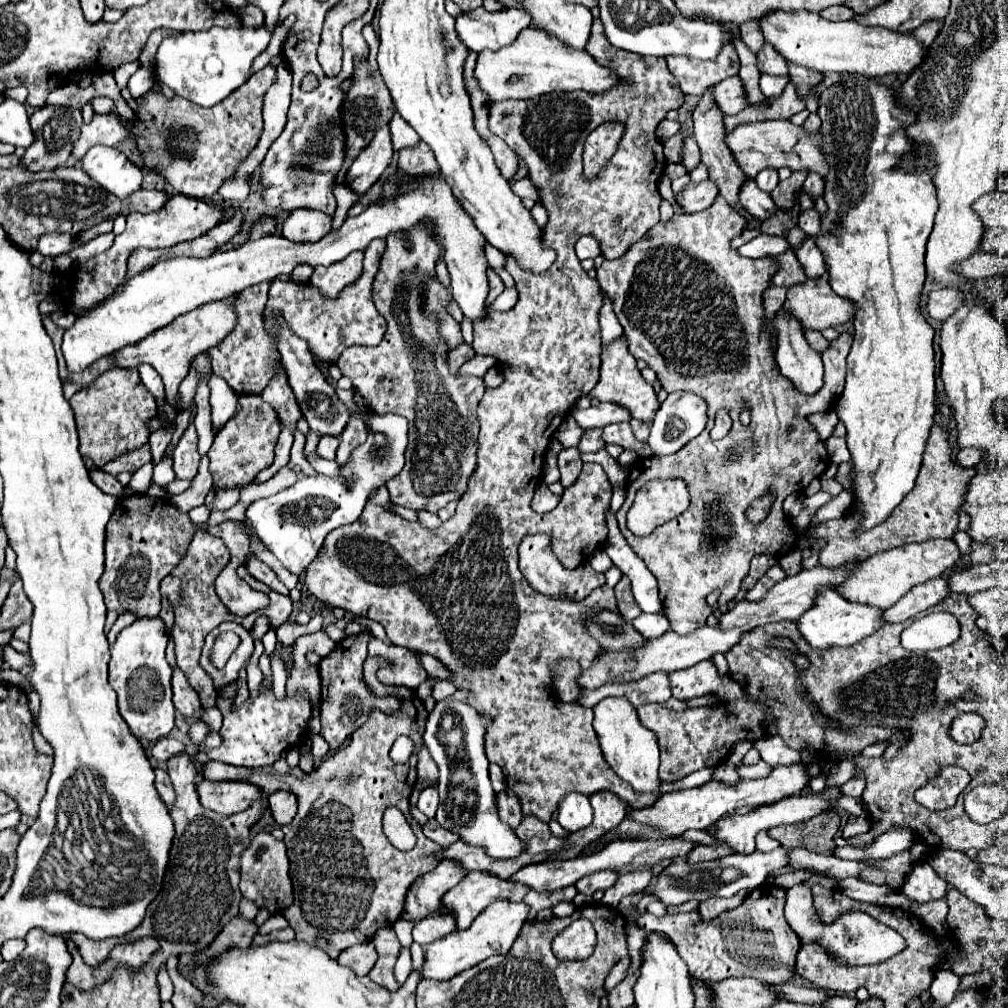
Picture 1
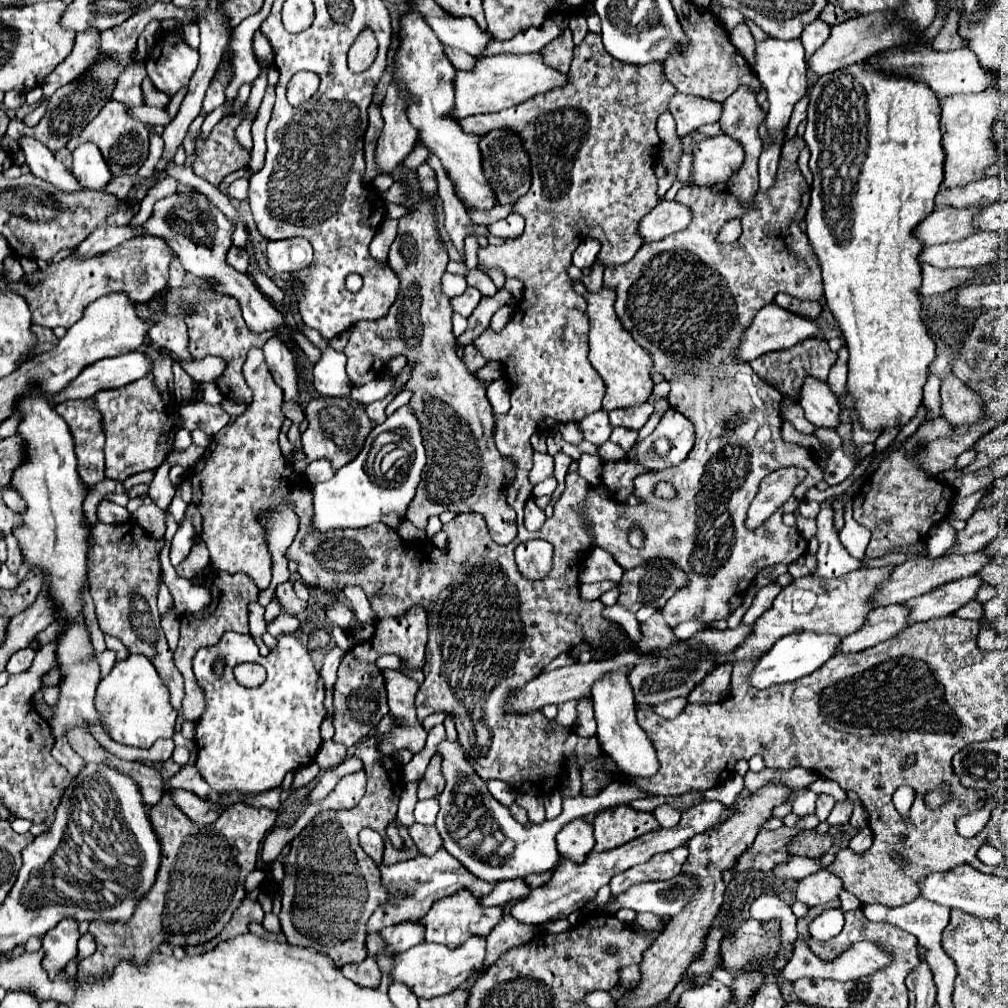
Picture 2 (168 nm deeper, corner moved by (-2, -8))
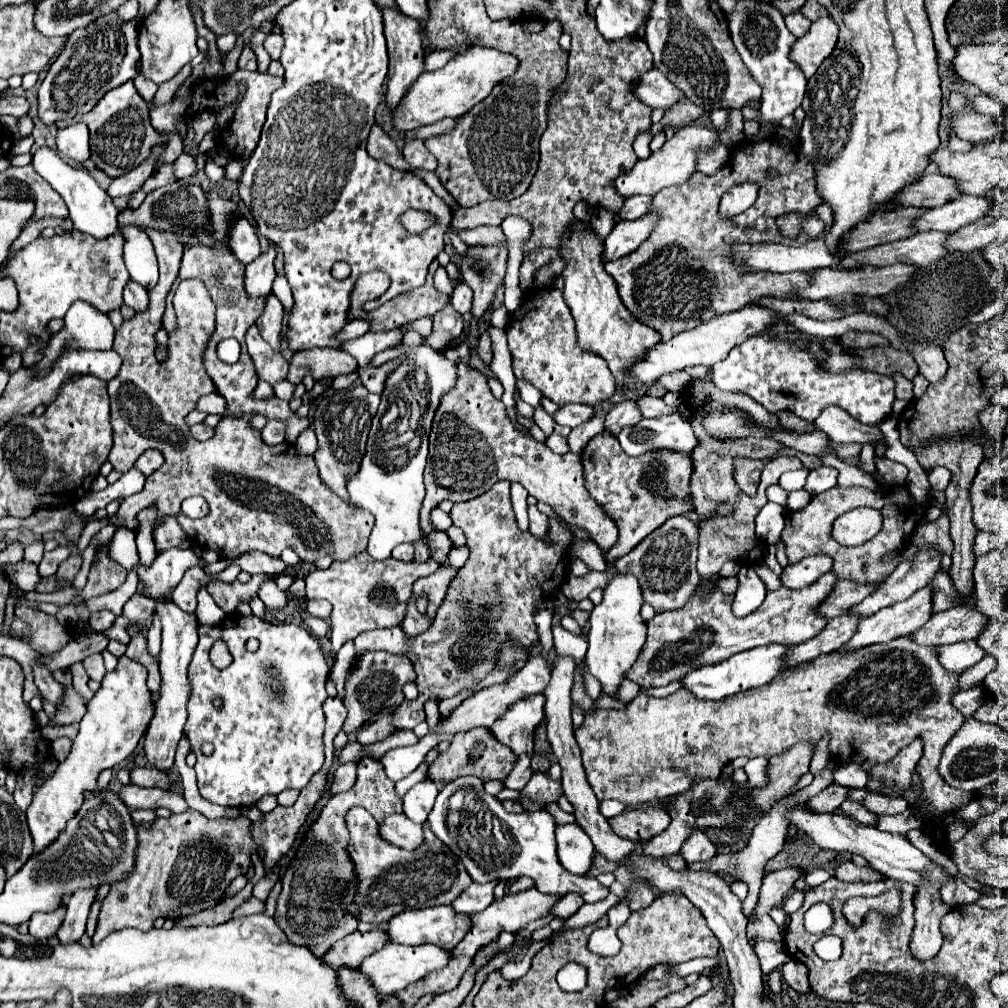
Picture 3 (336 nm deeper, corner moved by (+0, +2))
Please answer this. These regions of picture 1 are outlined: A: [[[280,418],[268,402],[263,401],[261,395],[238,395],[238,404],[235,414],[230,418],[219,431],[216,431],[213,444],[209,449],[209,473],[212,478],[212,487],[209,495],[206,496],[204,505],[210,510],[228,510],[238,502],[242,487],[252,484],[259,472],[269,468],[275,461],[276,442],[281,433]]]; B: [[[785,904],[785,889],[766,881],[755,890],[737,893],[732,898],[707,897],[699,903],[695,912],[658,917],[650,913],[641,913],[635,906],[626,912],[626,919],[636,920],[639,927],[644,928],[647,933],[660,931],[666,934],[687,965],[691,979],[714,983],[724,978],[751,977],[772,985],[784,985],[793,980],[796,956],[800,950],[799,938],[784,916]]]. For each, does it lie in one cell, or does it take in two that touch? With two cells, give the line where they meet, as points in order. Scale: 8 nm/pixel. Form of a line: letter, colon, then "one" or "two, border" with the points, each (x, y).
A: two, border (212, 485), (214, 484), (220, 488), (241, 487)
B: two, border (747, 892), (741, 903), (731, 909), (724, 910), (711, 919), (702, 918), (697, 911)

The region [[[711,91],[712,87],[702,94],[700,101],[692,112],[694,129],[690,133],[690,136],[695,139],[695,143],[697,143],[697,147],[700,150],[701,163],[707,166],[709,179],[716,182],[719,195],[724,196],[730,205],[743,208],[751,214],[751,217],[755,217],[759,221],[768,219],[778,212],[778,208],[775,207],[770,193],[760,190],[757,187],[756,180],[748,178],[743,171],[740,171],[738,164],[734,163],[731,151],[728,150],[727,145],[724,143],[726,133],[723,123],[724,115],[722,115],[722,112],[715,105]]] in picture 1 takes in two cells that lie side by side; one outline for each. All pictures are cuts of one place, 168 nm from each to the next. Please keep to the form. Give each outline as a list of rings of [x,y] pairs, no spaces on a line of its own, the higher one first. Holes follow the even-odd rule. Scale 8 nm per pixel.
[[[712,87],[702,94],[700,101],[692,112],[694,129],[693,132],[690,133],[690,136],[692,136],[693,139],[695,139],[695,143],[697,143],[697,147],[700,150],[701,163],[707,166],[709,179],[716,182],[719,195],[724,196],[730,205],[739,207],[739,188],[741,188],[748,176],[746,176],[743,171],[740,171],[738,164],[734,163],[731,151],[728,150],[727,145],[724,143],[726,133],[726,128],[723,123],[724,115],[722,115],[722,112],[715,105],[711,91]]]
[[[753,178],[745,179],[739,188],[739,207],[746,210],[751,217],[763,221],[778,212],[770,193],[765,193],[757,187],[756,180]]]

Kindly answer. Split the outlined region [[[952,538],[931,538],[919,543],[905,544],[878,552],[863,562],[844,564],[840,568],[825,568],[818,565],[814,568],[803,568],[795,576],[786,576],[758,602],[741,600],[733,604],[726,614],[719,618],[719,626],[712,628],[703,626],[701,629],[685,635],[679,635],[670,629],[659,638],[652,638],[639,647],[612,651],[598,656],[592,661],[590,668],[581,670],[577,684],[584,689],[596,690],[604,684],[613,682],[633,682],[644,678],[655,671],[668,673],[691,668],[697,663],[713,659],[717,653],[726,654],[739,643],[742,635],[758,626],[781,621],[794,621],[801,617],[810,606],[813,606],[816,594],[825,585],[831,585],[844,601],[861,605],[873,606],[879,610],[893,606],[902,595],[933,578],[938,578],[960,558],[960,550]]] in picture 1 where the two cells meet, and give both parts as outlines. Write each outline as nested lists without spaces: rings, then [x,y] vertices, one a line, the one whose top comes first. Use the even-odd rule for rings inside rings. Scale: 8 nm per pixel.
[[[931,538],[878,552],[861,563],[857,562],[857,567],[852,568],[848,578],[834,590],[844,598],[844,601],[873,606],[885,611],[898,602],[902,595],[912,590],[913,586],[938,578],[945,570],[952,567],[961,555],[955,543],[952,538]]]
[[[857,562],[844,564],[840,568],[825,568],[818,565],[814,568],[803,568],[795,576],[786,576],[778,584],[769,589],[769,592],[758,602],[741,600],[733,604],[726,614],[719,618],[719,626],[712,628],[703,626],[701,629],[685,635],[679,635],[670,629],[659,638],[652,638],[639,647],[612,651],[598,656],[592,661],[590,668],[581,670],[577,678],[577,684],[584,689],[596,690],[604,684],[613,682],[633,682],[644,678],[647,674],[655,671],[666,671],[668,673],[691,668],[697,663],[713,659],[717,653],[726,654],[733,646],[739,643],[742,635],[758,626],[781,621],[794,621],[801,617],[810,606],[813,606],[816,594],[825,585],[831,585],[833,589],[841,585],[848,578],[852,568],[857,567]]]

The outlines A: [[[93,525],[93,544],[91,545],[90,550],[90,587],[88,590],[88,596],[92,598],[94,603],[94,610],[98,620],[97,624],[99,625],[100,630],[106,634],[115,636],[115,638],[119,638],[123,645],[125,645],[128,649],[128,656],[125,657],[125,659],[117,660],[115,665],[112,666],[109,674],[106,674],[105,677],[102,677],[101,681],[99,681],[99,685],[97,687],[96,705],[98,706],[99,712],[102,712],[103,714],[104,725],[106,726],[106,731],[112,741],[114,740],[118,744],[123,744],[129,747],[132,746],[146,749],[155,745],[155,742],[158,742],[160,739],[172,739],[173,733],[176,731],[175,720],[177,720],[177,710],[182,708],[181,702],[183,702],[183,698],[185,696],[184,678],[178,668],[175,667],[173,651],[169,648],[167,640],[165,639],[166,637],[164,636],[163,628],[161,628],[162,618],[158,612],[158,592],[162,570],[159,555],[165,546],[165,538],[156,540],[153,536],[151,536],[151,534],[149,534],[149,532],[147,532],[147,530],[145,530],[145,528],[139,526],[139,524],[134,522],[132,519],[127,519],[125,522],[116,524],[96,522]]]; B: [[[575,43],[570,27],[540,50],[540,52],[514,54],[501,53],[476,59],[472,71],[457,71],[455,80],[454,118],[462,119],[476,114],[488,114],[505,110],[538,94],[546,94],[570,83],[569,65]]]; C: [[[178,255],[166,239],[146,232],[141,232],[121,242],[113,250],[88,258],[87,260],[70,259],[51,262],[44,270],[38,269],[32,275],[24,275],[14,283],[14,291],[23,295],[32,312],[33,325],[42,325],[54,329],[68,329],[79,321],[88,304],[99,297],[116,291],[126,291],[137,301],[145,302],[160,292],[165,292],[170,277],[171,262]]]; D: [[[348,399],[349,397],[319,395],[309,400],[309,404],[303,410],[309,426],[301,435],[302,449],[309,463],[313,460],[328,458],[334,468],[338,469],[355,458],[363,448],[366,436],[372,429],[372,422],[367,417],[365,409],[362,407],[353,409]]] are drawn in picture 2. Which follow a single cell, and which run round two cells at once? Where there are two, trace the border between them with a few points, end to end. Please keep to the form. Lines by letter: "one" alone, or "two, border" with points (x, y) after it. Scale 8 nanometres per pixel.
A: two, border (128, 653), (143, 653), (150, 660), (166, 684), (169, 692), (169, 702), (176, 710)
B: two, border (540, 52), (542, 59), (548, 65), (567, 73)
C: one
D: one

